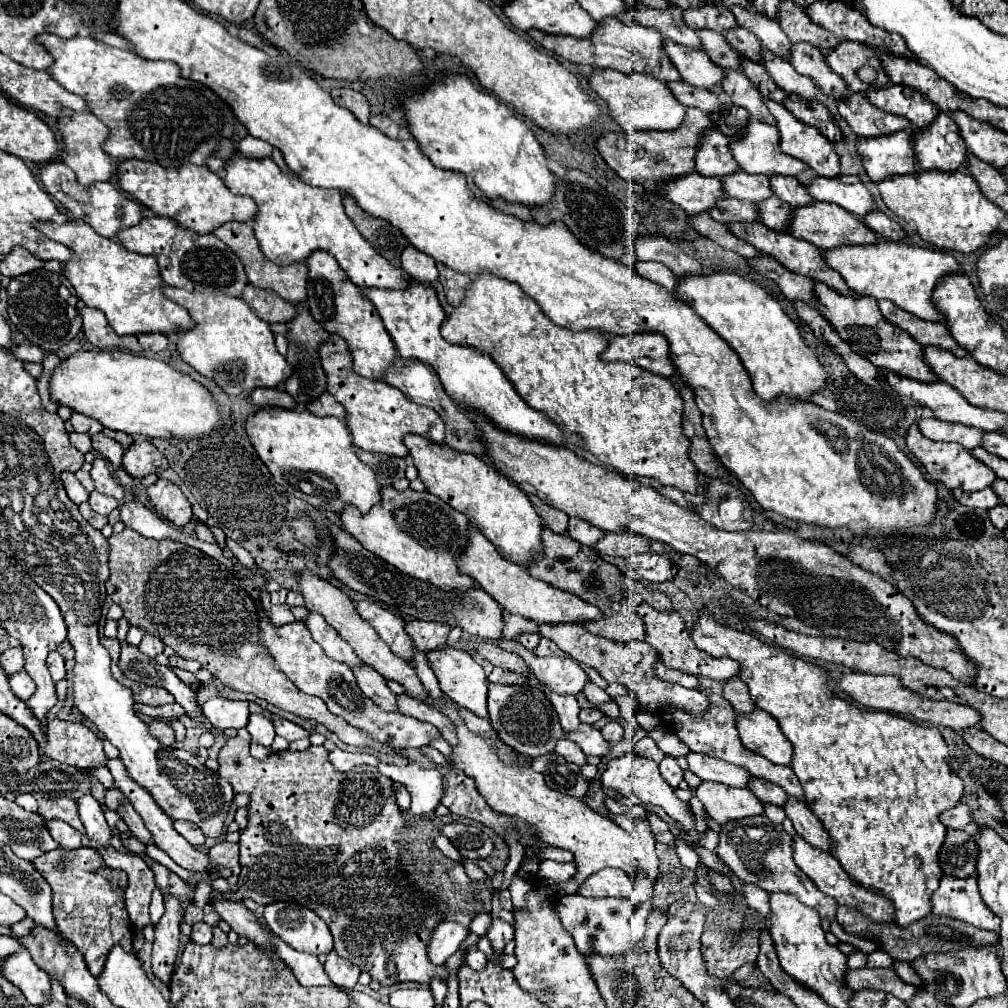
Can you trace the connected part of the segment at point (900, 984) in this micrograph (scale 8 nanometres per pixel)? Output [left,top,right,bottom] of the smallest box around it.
[848,969,920,1003]

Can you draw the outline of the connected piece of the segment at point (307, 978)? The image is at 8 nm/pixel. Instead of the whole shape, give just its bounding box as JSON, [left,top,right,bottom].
[274,937,334,987]

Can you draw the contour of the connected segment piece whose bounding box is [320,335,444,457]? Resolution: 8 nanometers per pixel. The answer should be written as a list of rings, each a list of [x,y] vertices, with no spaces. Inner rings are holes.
[[[330,335],[328,341],[320,345],[322,367],[328,377],[328,393],[346,407],[346,425],[352,433],[352,441],[358,449],[370,453],[384,453],[392,457],[408,457],[404,445],[404,435],[420,435],[436,443],[444,443],[444,421],[434,409],[410,401],[396,387],[378,379],[364,379],[352,369],[352,355],[342,337]]]

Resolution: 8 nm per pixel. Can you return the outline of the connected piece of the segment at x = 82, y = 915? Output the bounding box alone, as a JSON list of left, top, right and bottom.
[34,847,132,977]

